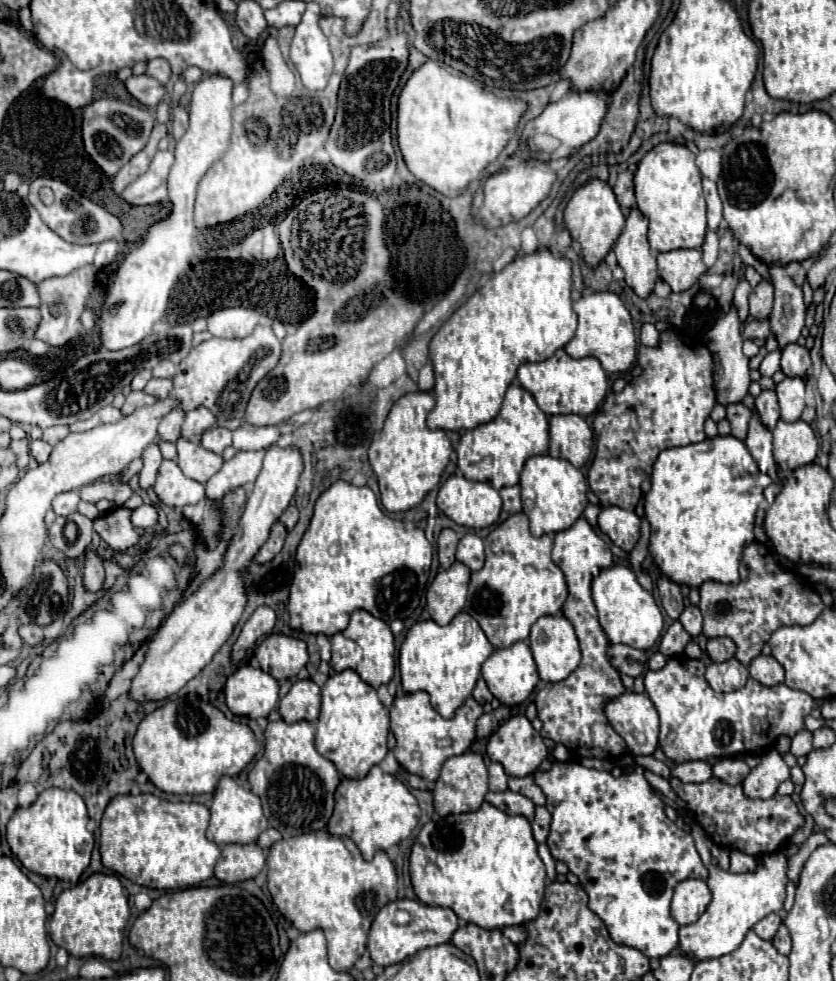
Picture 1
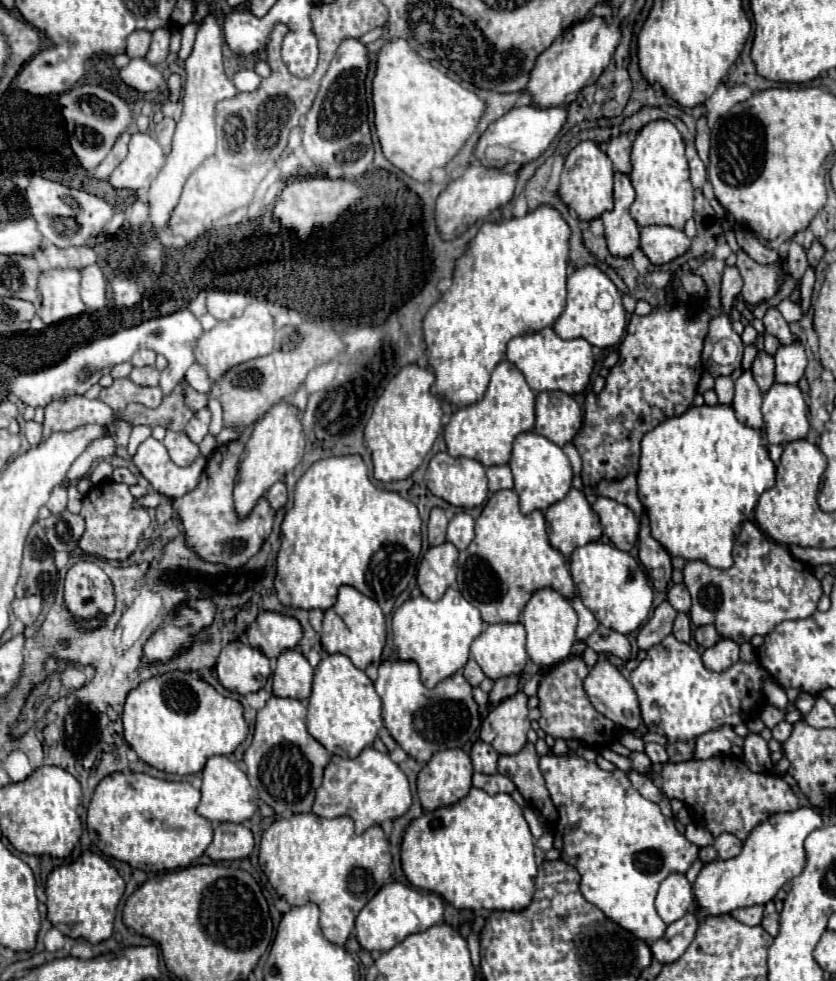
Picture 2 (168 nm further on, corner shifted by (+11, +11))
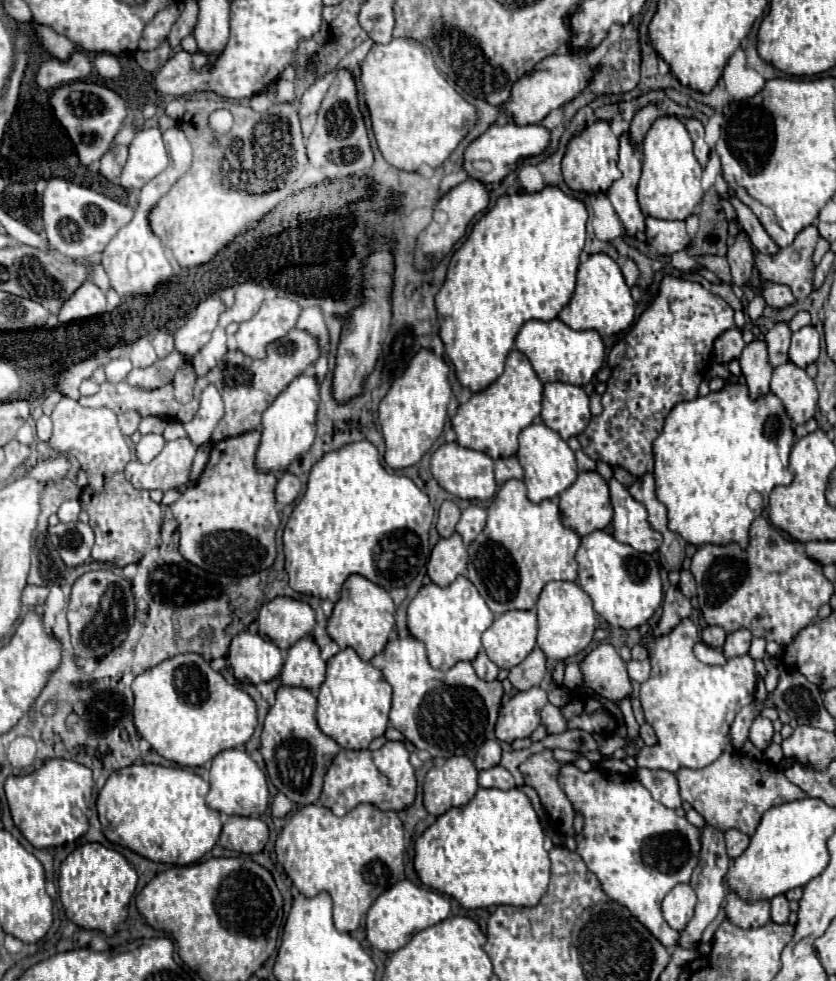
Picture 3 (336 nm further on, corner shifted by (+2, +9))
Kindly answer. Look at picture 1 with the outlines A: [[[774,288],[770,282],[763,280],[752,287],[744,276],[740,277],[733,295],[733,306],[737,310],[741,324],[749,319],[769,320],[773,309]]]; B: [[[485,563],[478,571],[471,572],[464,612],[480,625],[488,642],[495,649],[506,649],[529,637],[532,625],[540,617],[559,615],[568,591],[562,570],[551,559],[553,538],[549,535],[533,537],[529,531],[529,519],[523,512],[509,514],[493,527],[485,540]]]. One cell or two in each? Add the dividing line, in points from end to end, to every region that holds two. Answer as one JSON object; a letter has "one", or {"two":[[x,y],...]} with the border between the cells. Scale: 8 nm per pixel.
{"A":{"two":[[753,287],[748,295],[748,315],[750,318]]},"B":"one"}

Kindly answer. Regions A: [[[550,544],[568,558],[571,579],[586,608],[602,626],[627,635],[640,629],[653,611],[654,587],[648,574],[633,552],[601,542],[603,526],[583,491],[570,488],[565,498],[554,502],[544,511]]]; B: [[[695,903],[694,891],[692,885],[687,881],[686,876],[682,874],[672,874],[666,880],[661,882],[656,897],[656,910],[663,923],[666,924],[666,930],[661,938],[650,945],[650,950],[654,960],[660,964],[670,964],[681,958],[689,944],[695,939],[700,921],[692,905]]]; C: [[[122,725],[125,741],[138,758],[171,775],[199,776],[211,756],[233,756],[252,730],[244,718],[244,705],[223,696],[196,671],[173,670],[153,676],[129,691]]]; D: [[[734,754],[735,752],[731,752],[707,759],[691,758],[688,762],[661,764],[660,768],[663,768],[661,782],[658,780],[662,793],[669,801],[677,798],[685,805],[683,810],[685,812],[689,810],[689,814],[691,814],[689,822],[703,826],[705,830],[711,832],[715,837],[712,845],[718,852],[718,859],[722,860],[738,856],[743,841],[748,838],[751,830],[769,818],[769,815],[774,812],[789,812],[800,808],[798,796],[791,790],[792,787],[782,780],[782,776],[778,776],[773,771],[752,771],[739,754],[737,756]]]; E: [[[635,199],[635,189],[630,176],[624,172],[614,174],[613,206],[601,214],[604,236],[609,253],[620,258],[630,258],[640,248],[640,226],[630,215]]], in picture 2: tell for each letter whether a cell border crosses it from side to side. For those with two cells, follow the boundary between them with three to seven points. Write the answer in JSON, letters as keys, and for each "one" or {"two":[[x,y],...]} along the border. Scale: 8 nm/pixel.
{"A":{"two":[[598,540],[579,545],[570,554],[569,559]]},"B":{"two":[[693,909],[686,911],[666,925]]},"C":"one","D":{"two":[[715,837],[719,833],[726,831],[736,835],[742,841]]},"E":"one"}

